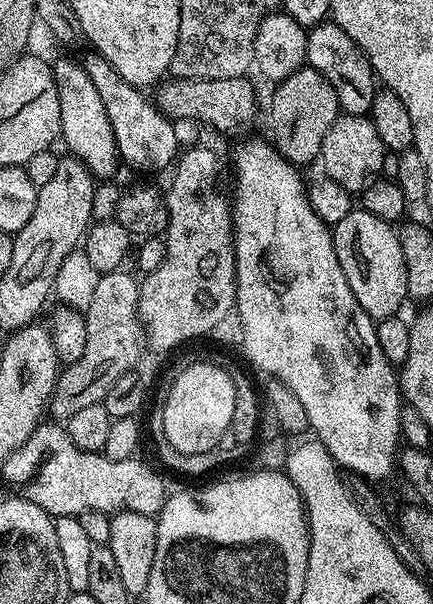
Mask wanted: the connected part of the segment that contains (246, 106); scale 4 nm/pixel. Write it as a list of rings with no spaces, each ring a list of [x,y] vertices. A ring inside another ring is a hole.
[[[245,76],[169,80],[156,91],[155,102],[161,113],[170,120],[194,118],[221,134],[245,134],[257,122],[257,90],[249,80]]]

